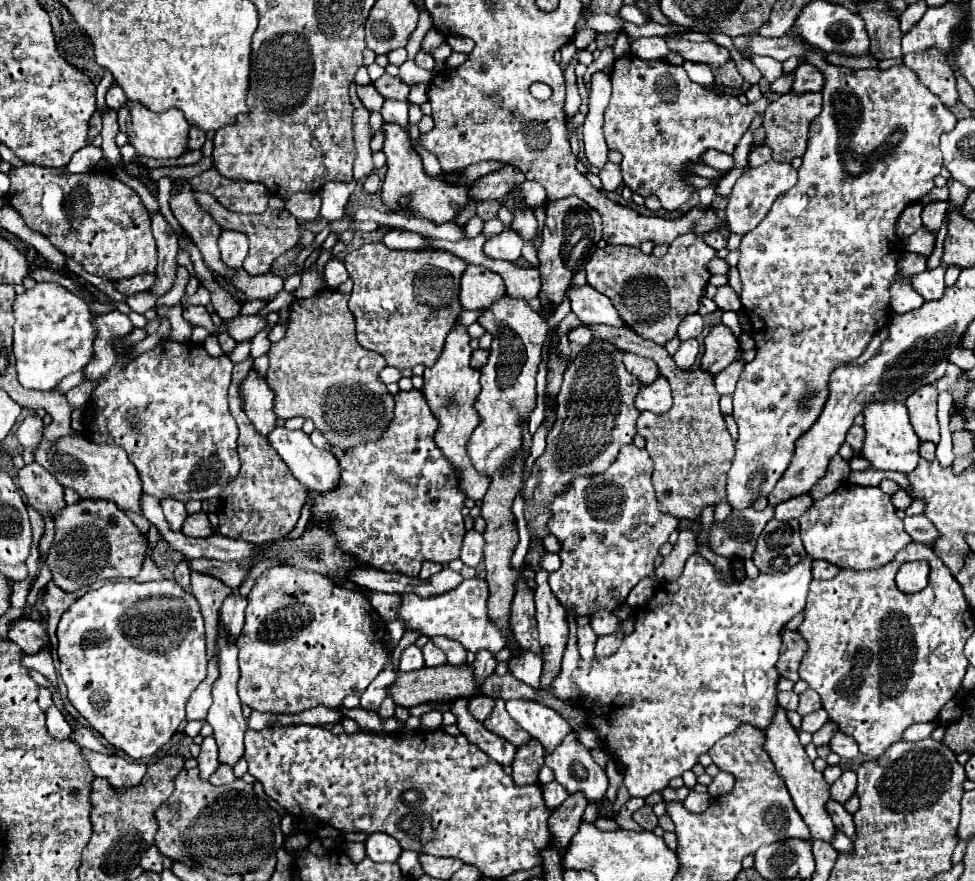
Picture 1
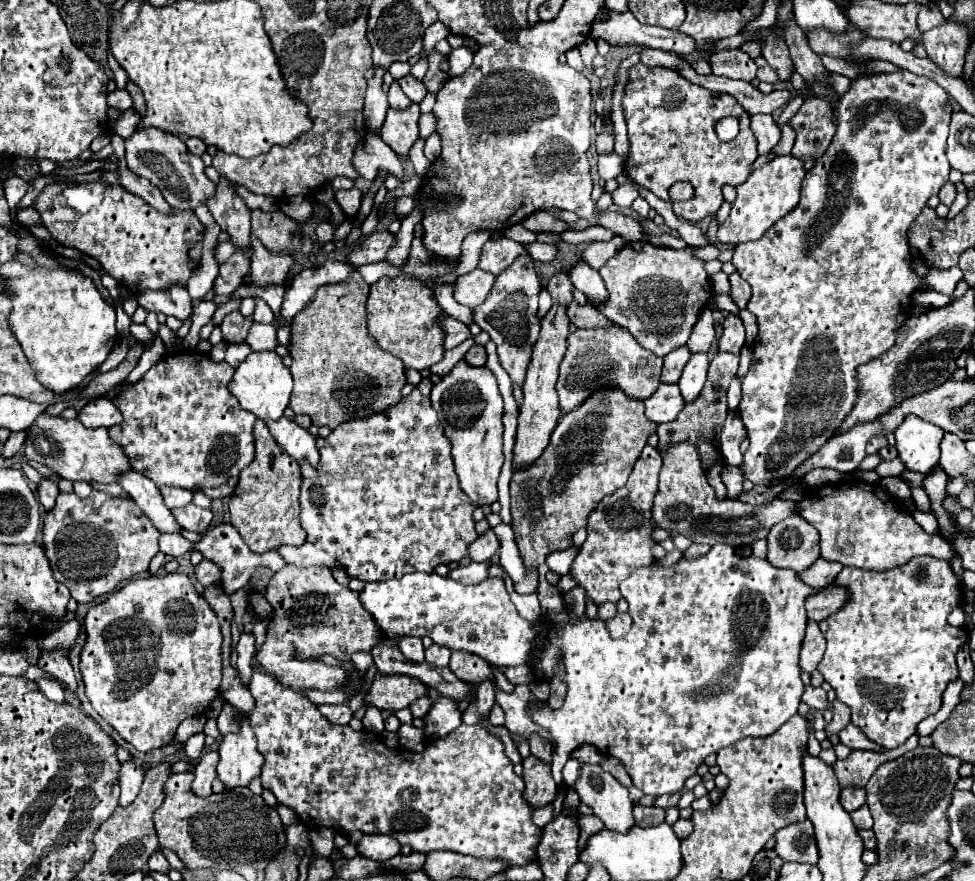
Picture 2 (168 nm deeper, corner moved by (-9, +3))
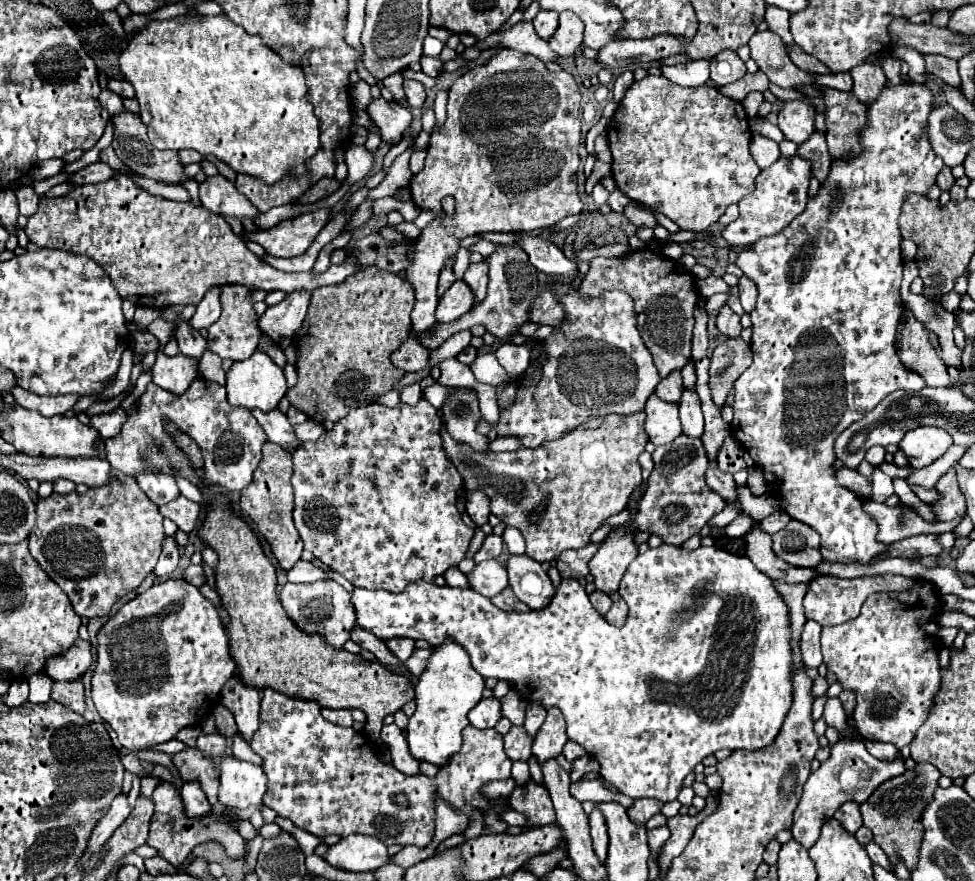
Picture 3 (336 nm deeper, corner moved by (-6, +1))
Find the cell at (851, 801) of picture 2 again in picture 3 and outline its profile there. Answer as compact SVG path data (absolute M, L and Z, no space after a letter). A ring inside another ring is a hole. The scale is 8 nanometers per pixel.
M855 802L843 804L835 812L835 820L839 820L841 826L845 826L845 830L849 830L849 834L855 834L863 824L861 822L861 812L859 812L859 804L855 804Z

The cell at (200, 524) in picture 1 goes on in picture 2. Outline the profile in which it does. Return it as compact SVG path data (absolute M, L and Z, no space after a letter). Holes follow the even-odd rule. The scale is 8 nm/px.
M190 504L188 508L174 510L174 516L176 516L178 524L190 532L206 532L212 522L212 510L198 508L194 504Z

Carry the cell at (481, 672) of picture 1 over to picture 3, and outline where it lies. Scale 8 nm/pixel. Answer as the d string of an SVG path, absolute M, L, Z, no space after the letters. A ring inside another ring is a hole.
M493 696L483 698L471 712L469 712L469 722L475 728L493 728L501 718L501 704Z

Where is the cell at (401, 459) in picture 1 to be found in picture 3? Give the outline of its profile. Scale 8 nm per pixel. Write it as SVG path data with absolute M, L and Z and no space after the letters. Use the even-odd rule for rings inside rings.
M419 400L417 406L401 404L395 408L387 408L381 404L367 404L367 406L361 406L357 410L351 410L343 420L335 422L335 426L331 430L325 430L317 442L301 444L301 448L293 454L291 484L295 490L293 518L295 518L295 526L301 534L301 540L305 544L305 550L309 550L315 558L319 558L333 572L337 572L345 580L349 580L353 586L367 588L367 590L403 592L405 586L411 582L417 582L417 580L431 582L435 576L443 574L447 568L457 566L467 554L469 540L473 538L473 528L469 528L461 520L461 514L465 512L467 494L465 494L465 486L461 482L461 476L457 474L457 470L453 470L453 464L449 462L449 458L445 458L445 452L441 450L439 426L441 426L441 416L427 400Z

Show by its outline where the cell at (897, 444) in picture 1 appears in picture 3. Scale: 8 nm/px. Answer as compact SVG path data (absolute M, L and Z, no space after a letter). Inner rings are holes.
M919 426L915 430L909 430L899 444L899 448L909 458L909 466L915 470L933 464L949 450L949 446L953 446L951 434L937 426Z

